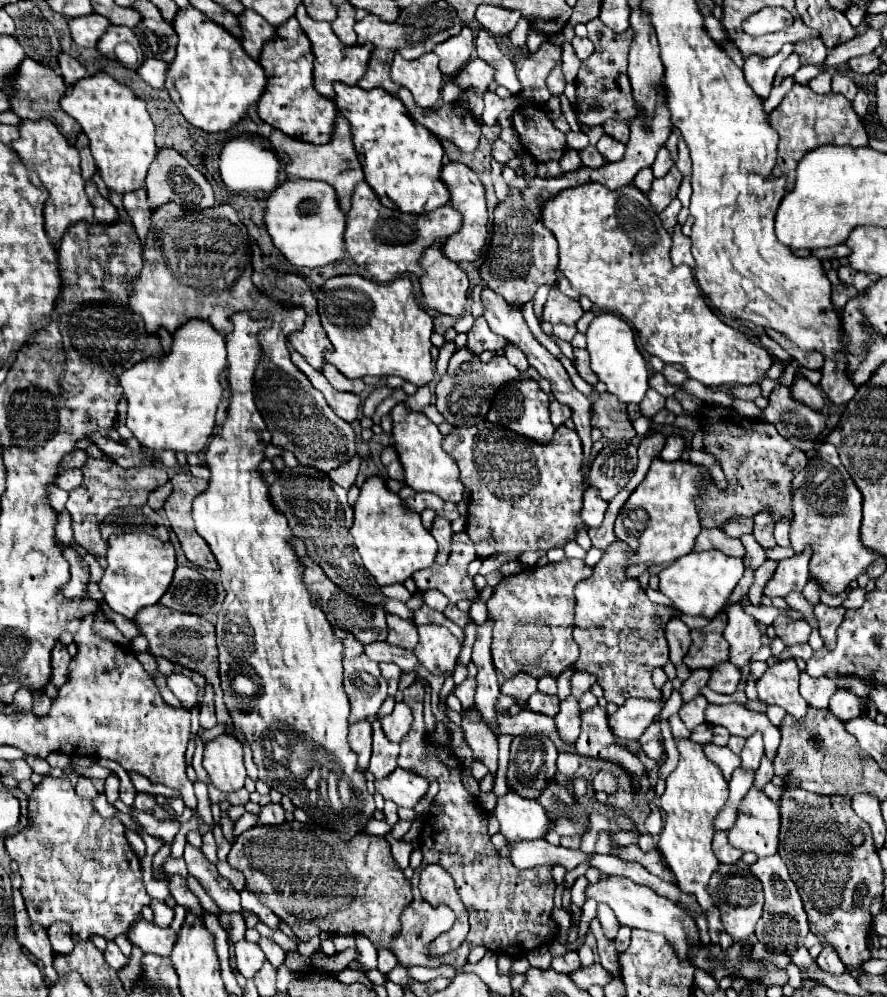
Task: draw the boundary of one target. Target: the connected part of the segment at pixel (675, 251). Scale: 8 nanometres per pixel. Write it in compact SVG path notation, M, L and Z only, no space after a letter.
M680 224L674 226L674 232L672 232L672 262L676 264L688 264L690 268L694 268L694 260L692 260L692 254L690 254L690 238L688 236L682 236L680 232Z

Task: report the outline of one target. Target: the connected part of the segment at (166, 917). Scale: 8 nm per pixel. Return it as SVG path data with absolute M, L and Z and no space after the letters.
M152 898L152 910L154 910L154 924L156 926L170 926L172 918L174 918L174 910L170 910L164 902Z

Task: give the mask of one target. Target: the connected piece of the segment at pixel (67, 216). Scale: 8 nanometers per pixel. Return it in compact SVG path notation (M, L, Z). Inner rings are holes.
M22 120L18 124L18 130L20 140L14 140L12 148L36 168L44 188L50 192L50 198L44 206L44 220L50 240L58 244L68 226L76 224L78 220L86 220L90 224L94 222L94 208L86 196L84 180L80 176L80 154L76 146L66 136L62 136L52 120Z

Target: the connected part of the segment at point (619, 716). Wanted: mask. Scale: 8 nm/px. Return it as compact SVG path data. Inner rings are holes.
M628 698L614 714L608 716L610 728L616 738L638 740L644 730L652 724L654 716L662 712L664 700L644 700L644 698Z

